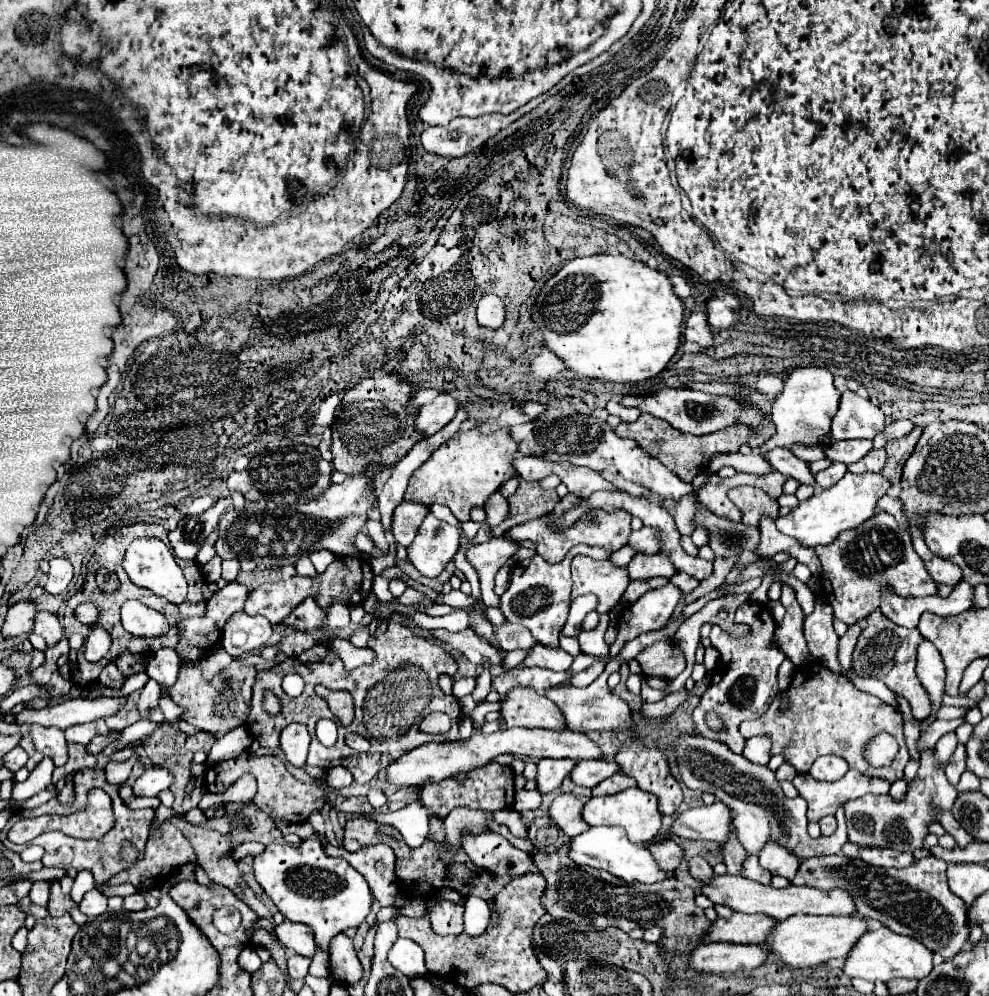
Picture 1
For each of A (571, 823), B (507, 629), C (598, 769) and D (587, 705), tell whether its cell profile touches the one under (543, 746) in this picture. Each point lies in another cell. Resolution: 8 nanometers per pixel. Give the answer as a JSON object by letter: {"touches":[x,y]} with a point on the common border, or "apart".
{"A":"apart","B":"apart","C":{"touches":[589,758]},"D":{"touches":[575,731]}}

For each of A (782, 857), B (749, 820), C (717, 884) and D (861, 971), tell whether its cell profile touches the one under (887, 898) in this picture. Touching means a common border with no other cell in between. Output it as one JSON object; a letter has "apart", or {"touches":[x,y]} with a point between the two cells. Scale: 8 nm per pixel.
{"A":{"touches":[797,869]},"B":{"touches":[820,854]},"C":{"touches":[829,891]},"D":{"touches":[909,935]}}

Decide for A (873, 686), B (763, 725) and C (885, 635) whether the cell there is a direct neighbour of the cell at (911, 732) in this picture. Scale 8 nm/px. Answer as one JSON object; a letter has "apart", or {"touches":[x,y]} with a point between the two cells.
{"A":{"touches":[898,703]},"B":{"touches":[904,735]},"C":{"touches":[908,705]}}

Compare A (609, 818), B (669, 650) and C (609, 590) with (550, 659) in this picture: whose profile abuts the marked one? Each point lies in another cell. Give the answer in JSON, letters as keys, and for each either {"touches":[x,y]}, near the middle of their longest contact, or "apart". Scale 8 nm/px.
{"A":"apart","B":"apart","C":"apart"}

